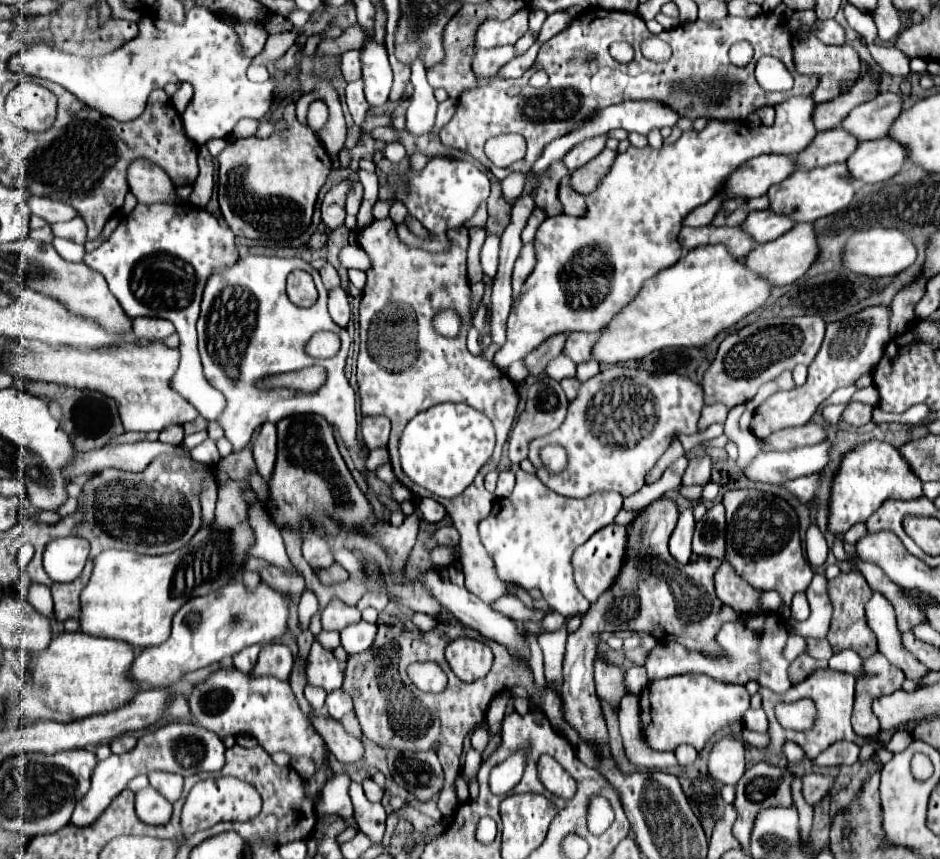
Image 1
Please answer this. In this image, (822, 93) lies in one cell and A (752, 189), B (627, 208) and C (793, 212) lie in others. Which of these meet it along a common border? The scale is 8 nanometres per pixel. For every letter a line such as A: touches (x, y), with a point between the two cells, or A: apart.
A: apart
B: touches (814, 99)
C: apart

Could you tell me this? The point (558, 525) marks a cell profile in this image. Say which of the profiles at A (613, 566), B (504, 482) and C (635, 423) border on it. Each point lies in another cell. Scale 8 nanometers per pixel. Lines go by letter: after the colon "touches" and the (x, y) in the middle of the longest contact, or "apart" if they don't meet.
A: touches (575, 582)
B: touches (511, 491)
C: touches (575, 497)

